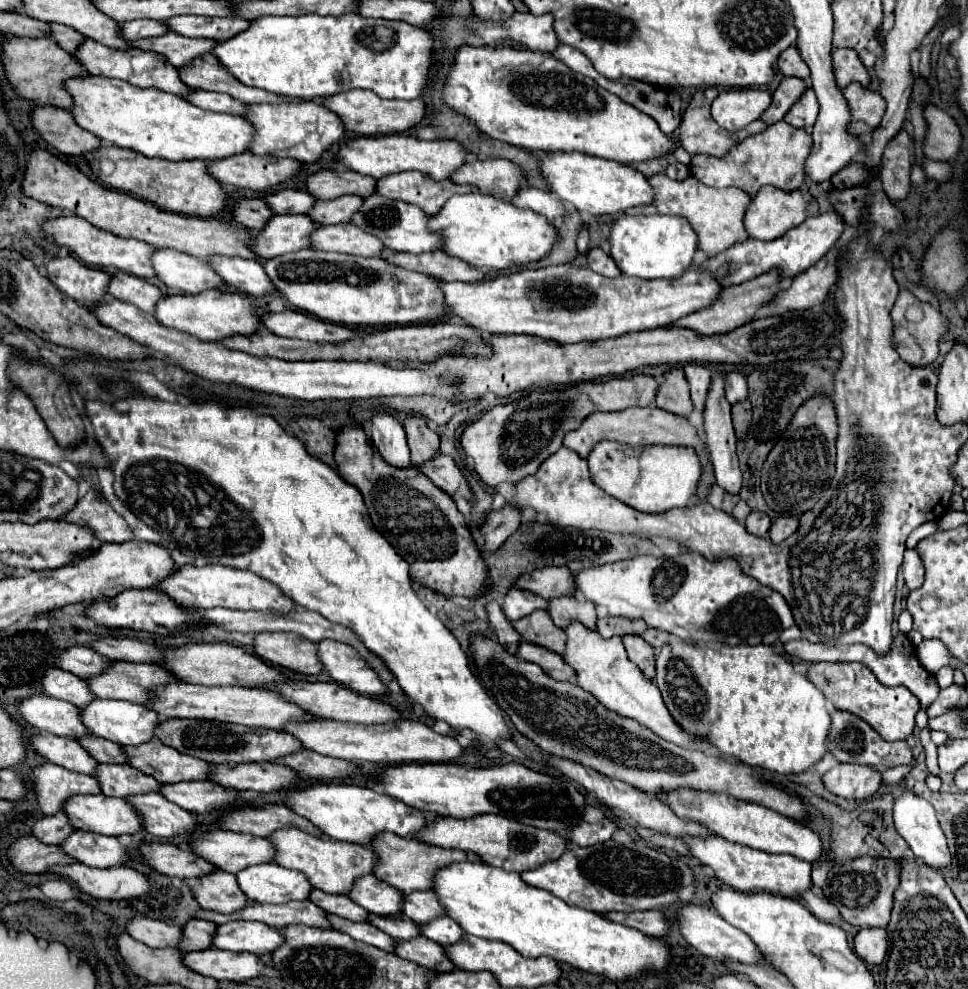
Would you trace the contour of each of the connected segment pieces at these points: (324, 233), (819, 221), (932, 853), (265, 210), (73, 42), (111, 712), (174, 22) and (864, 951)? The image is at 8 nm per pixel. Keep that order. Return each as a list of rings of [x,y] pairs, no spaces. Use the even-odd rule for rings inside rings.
[[[337,224],[337,226],[321,226],[311,236],[315,250],[329,250],[329,252],[345,252],[357,256],[381,256],[383,242],[359,226],[351,224]]]
[[[835,212],[809,216],[803,224],[789,230],[787,234],[783,234],[777,240],[761,242],[761,240],[749,238],[745,242],[739,242],[737,246],[731,246],[729,250],[709,258],[707,262],[701,264],[701,268],[707,268],[711,274],[715,274],[723,286],[741,284],[745,280],[751,280],[767,270],[771,270],[773,266],[779,266],[783,270],[781,272],[783,276],[795,276],[799,272],[805,272],[815,262],[819,262],[827,254],[827,250],[831,250],[835,246],[835,242],[843,234],[843,226],[845,226],[843,218],[839,218],[839,214],[835,214]]]
[[[903,792],[895,800],[893,816],[895,816],[897,832],[905,838],[905,842],[913,850],[915,858],[919,862],[923,862],[925,866],[931,866],[933,870],[943,874],[943,870],[951,864],[951,852],[949,852],[949,846],[947,846],[947,838],[945,838],[945,834],[943,834],[943,830],[941,830],[941,826],[937,822],[933,806],[927,800],[923,800],[917,794],[913,794],[913,792]]]
[[[261,198],[259,200],[241,200],[233,208],[233,222],[243,224],[251,232],[261,230],[271,216],[275,216],[275,212]]]
[[[53,24],[51,32],[53,32],[55,42],[61,48],[65,48],[67,52],[71,52],[71,54],[75,54],[75,50],[79,50],[79,46],[87,40],[87,38],[83,38],[83,34],[79,34],[77,30],[71,30],[71,28],[63,26],[63,24]]]
[[[95,698],[81,712],[83,712],[85,726],[95,736],[119,742],[123,746],[137,746],[143,742],[151,742],[155,738],[155,726],[159,726],[159,722],[161,722],[161,718],[159,718],[159,714],[155,714],[155,710],[145,708],[141,704],[133,704],[133,702],[123,702],[123,700],[99,700],[99,698]]]
[[[175,16],[165,20],[165,24],[183,36],[189,38],[213,38],[217,42],[229,40],[235,34],[247,30],[251,26],[249,20],[233,16],[233,18],[207,18],[207,16]]]
[[[863,928],[855,936],[855,952],[869,964],[881,964],[887,956],[887,930]]]

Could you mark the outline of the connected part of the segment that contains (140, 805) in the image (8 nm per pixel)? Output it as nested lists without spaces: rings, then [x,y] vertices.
[[[135,794],[129,798],[143,816],[143,828],[161,838],[173,838],[197,828],[195,814],[175,806],[161,794]]]

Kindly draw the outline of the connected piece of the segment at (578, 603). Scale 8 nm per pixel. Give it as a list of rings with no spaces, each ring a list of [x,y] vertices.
[[[563,596],[563,598],[551,598],[547,612],[551,614],[551,620],[559,626],[565,628],[569,620],[579,620],[587,628],[595,628],[595,604],[587,602],[585,598],[577,596]]]

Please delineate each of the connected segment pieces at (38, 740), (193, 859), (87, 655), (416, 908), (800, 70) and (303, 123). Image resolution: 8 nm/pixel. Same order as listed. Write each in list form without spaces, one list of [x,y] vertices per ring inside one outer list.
[[[43,732],[39,736],[33,736],[31,744],[35,752],[49,762],[73,772],[95,776],[99,762],[95,762],[95,758],[91,758],[91,754],[87,754],[87,750],[83,750],[83,746],[75,738],[61,738]]]
[[[145,844],[141,846],[141,852],[151,868],[155,868],[161,874],[167,874],[171,878],[191,880],[191,878],[203,878],[215,870],[211,862],[205,858],[199,858],[197,854],[189,850],[179,850],[173,844]]]
[[[73,646],[59,654],[57,666],[61,670],[67,670],[79,678],[91,678],[97,674],[103,674],[113,664],[111,658],[85,648],[85,646]]]
[[[433,890],[413,892],[413,894],[405,896],[403,912],[405,912],[405,916],[409,916],[411,920],[415,920],[419,924],[431,922],[431,918],[447,916],[447,910],[443,910],[443,904],[439,902],[439,898]]]
[[[789,46],[777,60],[777,68],[785,74],[785,76],[799,76],[803,80],[809,78],[809,70],[807,64],[803,64],[801,54],[797,52],[795,46]]]
[[[315,102],[303,104],[255,104],[249,106],[245,118],[255,126],[251,144],[253,154],[269,154],[277,158],[295,158],[301,162],[317,162],[323,152],[347,136],[347,128],[337,114]]]

